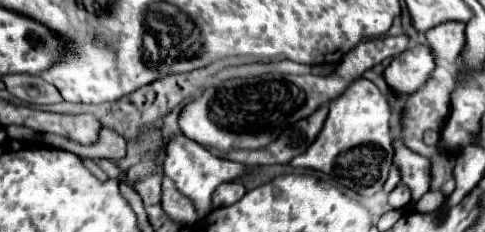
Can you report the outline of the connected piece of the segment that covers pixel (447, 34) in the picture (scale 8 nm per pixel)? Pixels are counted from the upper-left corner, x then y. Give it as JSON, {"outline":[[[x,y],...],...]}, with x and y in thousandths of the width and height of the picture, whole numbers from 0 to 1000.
{"outline":[[[913,95],[880,129],[880,181],[909,267],[942,267],[946,233],[959,207],[959,95]]]}

